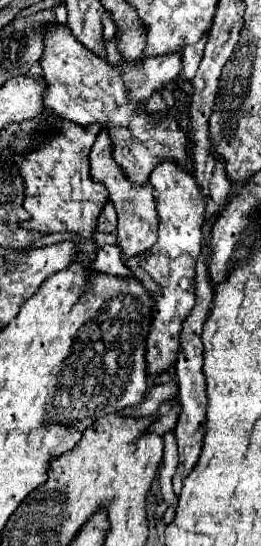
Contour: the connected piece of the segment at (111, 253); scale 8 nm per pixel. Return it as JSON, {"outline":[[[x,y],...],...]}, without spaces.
{"outline":[[[106,244],[102,248],[96,248],[96,260],[92,260],[92,268],[104,274],[132,276],[132,272],[124,266],[120,258],[120,248],[116,244]]]}

